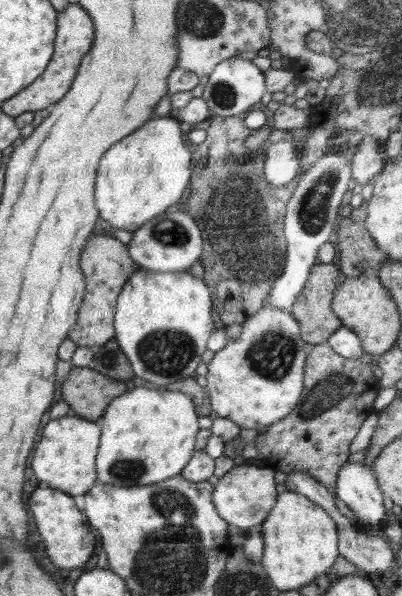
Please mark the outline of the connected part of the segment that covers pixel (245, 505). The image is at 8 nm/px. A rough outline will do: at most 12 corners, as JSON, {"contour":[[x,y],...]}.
{"contour":[[238,462],[214,485],[219,517],[246,531],[279,495],[267,466]]}

